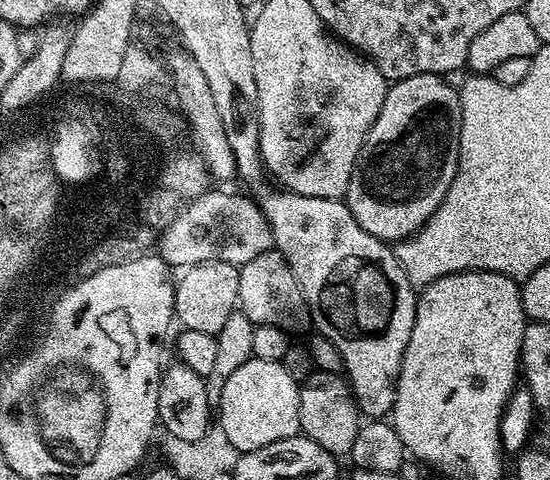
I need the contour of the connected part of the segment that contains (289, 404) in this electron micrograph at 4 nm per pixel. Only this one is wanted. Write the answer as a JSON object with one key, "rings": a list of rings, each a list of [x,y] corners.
{"rings":[[[249,358],[228,380],[220,392],[216,422],[233,447],[247,454],[256,448],[276,444],[276,440],[297,438],[300,434],[300,382],[281,362]]]}

